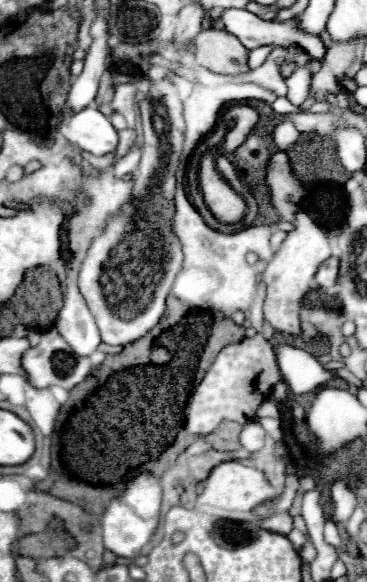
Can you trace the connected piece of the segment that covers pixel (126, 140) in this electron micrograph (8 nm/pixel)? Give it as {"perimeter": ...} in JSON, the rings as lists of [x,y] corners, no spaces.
{"perimeter":[[[124,129],[124,131],[120,131],[118,133],[120,135],[120,141],[118,141],[118,147],[116,147],[116,153],[114,153],[114,163],[118,161],[118,159],[122,159],[126,153],[128,153],[128,149],[134,145],[134,139],[136,139],[136,131],[134,129]]]}

